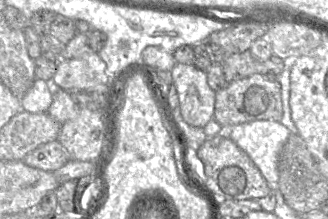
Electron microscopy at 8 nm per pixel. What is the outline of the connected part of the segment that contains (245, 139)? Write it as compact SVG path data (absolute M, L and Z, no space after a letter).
M255 120L222 127L218 135L228 136L252 159L267 181L270 192L278 189L279 154L290 136L289 129L273 120Z

